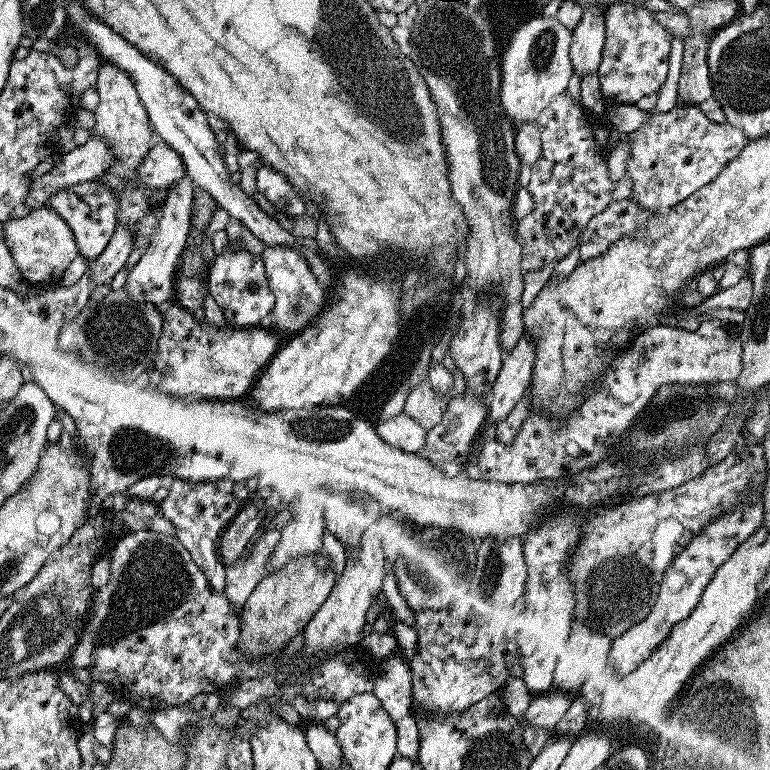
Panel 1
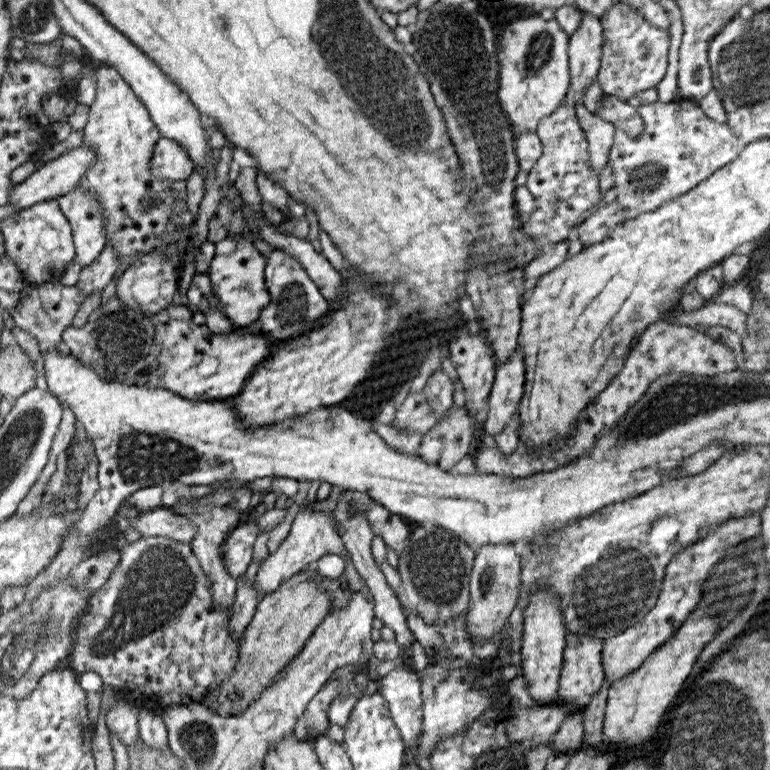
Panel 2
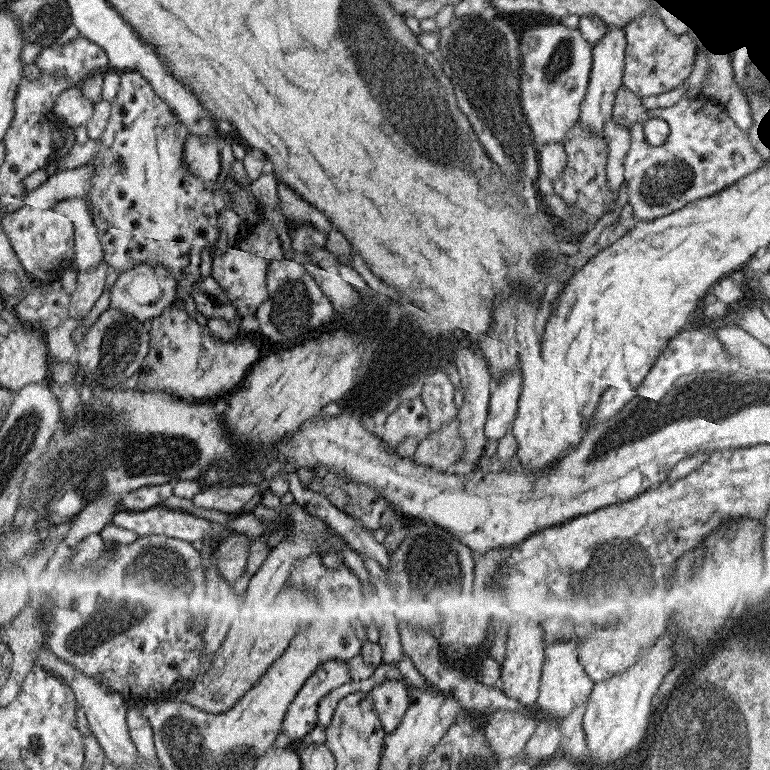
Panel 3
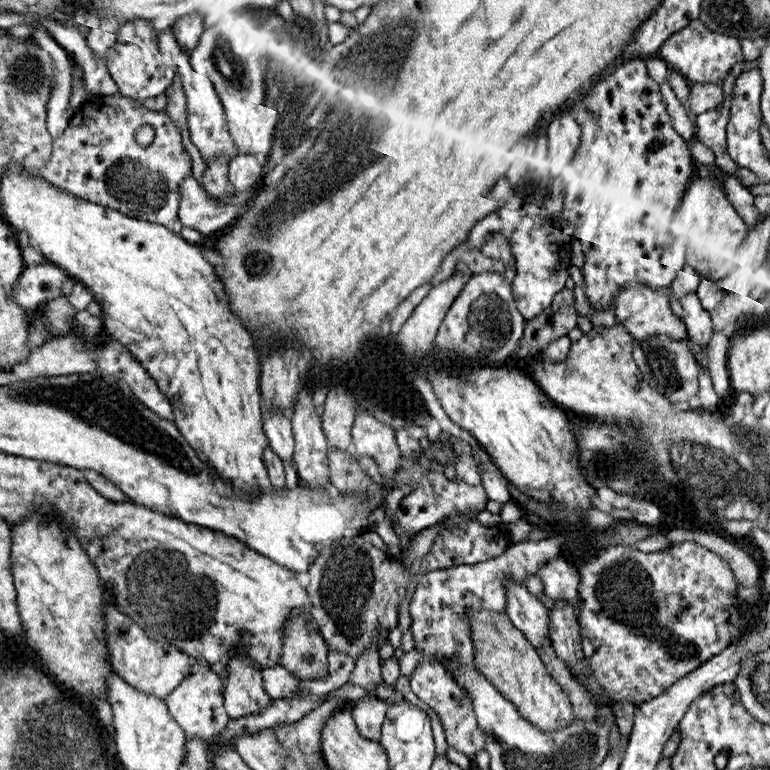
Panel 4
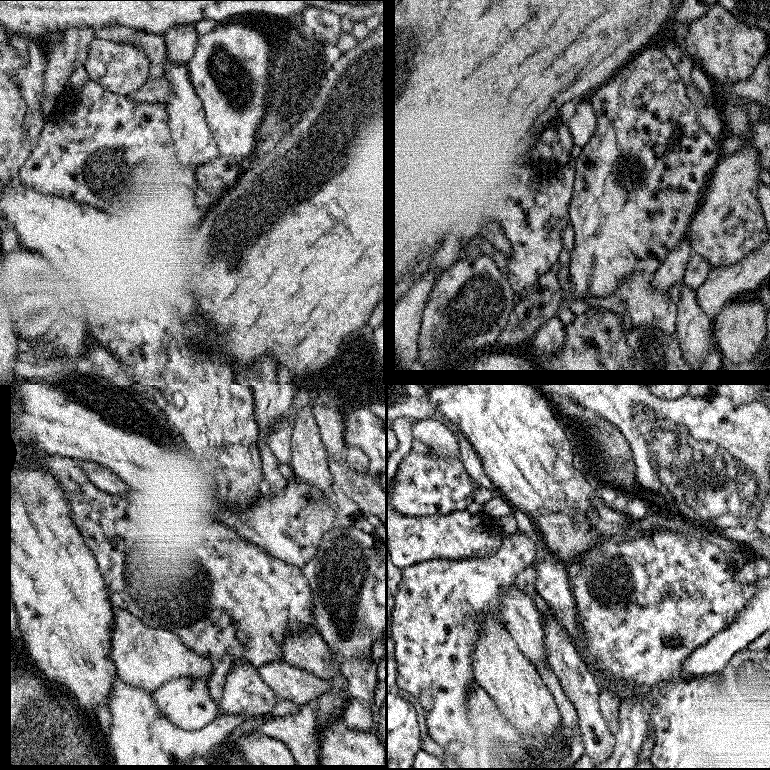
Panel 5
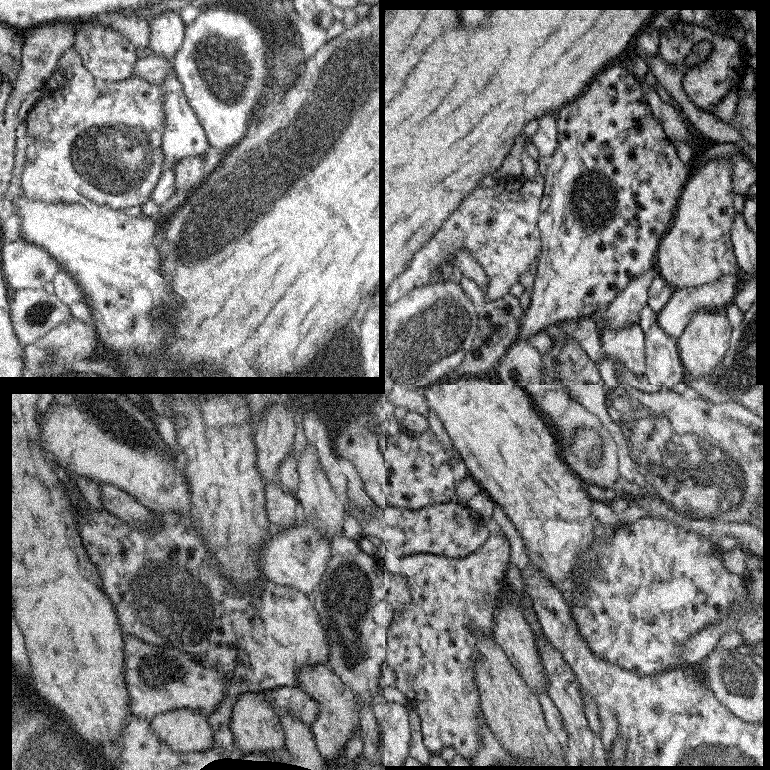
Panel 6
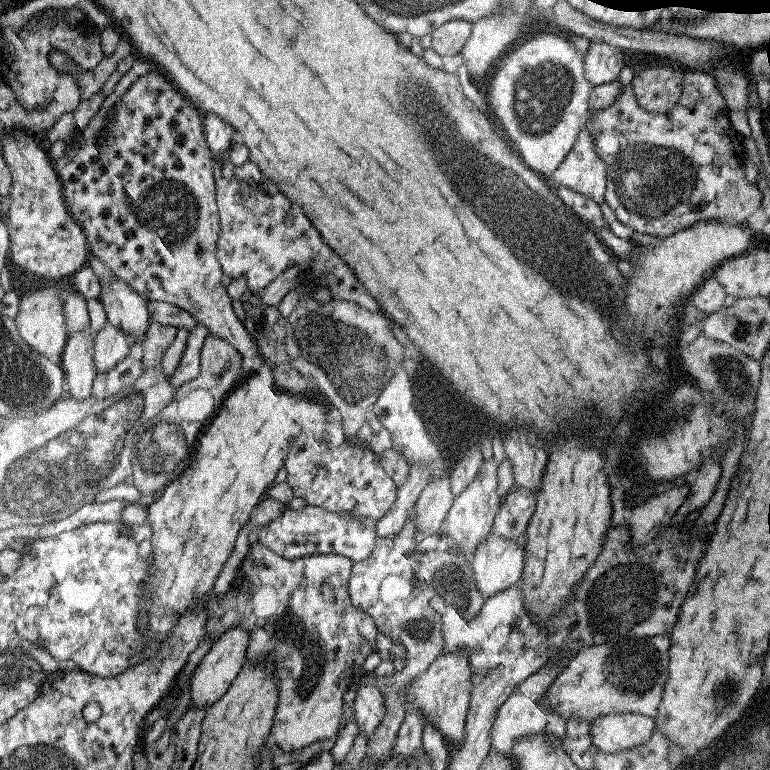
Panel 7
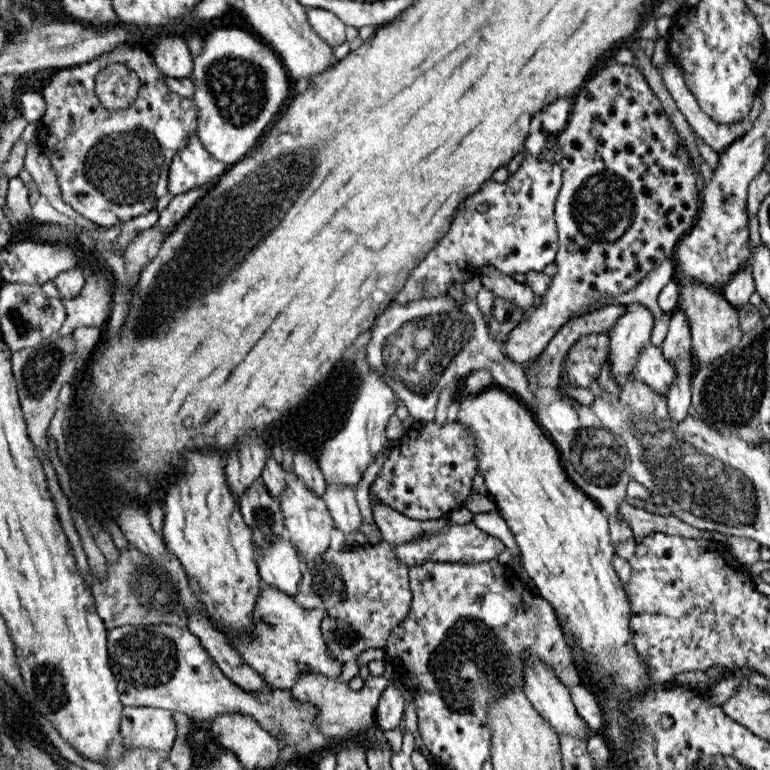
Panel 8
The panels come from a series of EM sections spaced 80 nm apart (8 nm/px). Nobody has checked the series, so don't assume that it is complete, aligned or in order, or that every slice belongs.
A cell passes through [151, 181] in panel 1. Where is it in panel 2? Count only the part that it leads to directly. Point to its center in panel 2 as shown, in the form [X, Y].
[169, 160]

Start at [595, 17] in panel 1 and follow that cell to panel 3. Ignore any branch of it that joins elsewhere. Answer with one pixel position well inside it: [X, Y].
[606, 56]

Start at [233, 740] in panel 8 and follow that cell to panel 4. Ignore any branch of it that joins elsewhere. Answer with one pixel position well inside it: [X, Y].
[245, 696]

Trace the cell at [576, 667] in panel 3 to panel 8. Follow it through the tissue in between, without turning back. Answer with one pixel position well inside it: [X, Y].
[144, 728]

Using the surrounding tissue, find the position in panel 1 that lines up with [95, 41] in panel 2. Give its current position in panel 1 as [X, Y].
[100, 44]

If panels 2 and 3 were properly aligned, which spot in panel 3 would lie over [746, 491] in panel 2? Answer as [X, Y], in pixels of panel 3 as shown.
[743, 487]

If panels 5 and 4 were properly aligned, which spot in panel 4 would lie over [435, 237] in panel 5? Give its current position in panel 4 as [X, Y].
[441, 260]

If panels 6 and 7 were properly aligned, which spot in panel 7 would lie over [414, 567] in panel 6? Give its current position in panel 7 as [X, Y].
[333, 568]

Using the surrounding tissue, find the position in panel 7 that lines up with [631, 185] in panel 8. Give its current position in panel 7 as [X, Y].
[146, 195]

